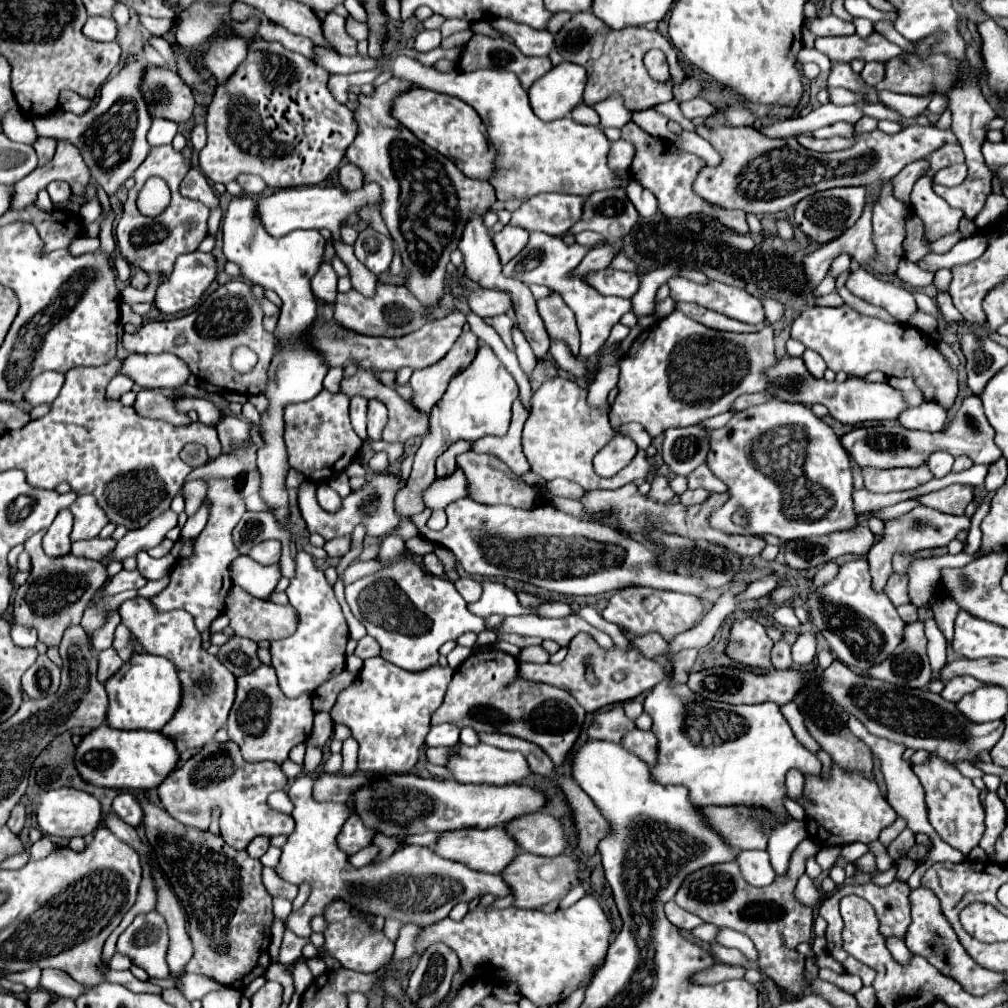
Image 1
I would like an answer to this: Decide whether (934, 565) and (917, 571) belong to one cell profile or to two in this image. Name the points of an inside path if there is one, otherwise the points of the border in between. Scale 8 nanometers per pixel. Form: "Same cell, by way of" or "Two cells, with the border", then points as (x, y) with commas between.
Same cell, by way of (925, 570)

